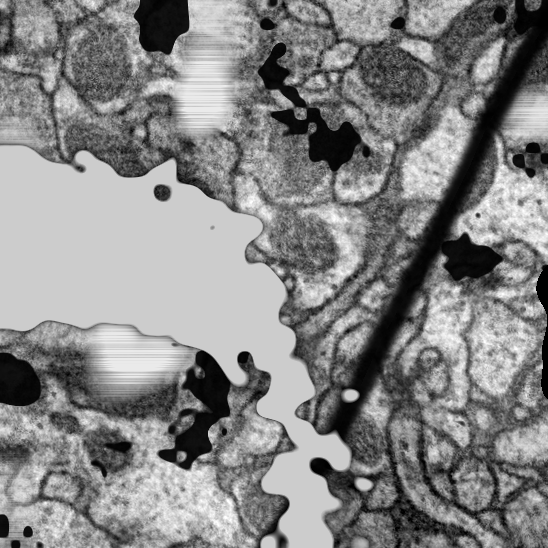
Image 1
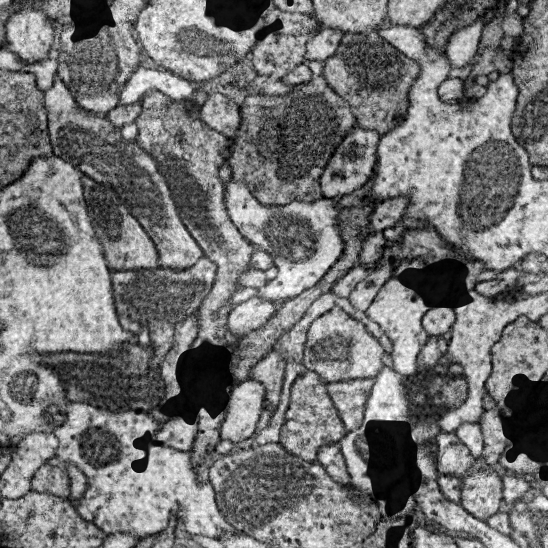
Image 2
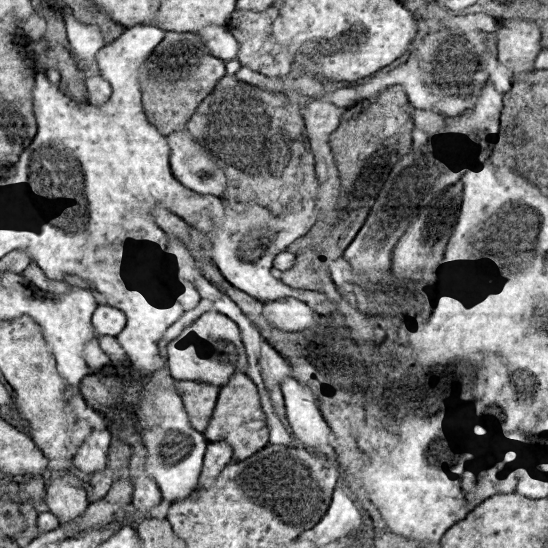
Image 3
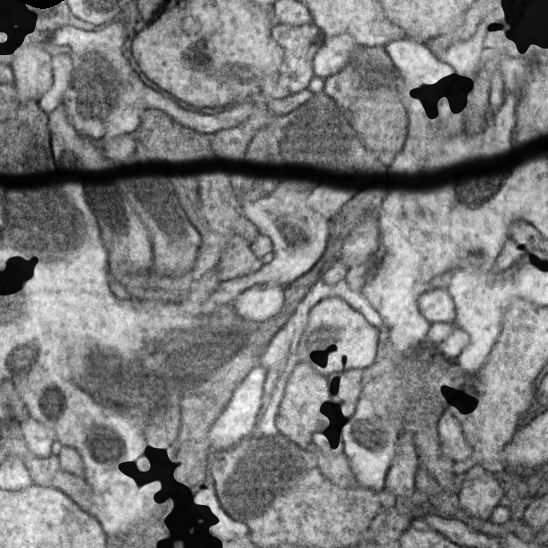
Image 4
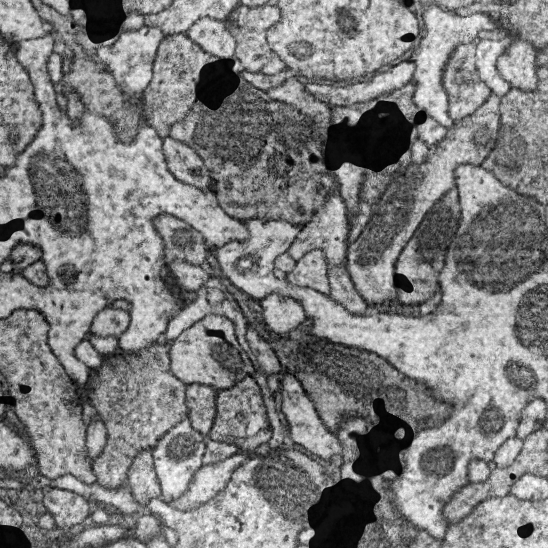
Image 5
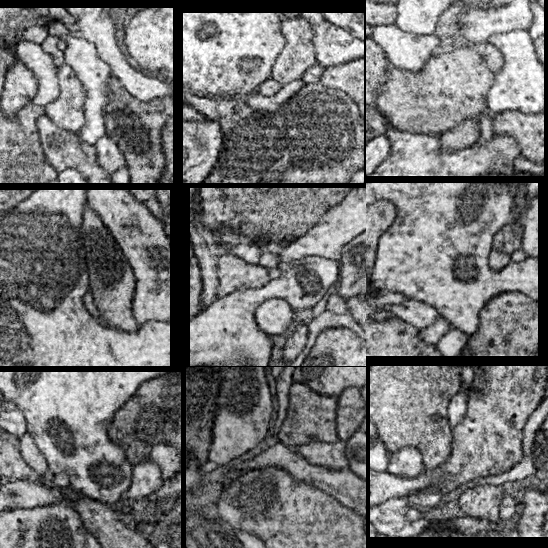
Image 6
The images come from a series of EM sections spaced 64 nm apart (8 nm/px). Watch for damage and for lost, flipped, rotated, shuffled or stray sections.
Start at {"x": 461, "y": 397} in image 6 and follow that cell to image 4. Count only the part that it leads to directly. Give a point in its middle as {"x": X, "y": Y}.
{"x": 455, "y": 445}

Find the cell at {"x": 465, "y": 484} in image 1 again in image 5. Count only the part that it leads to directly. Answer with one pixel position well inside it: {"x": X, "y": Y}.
{"x": 69, "y": 509}

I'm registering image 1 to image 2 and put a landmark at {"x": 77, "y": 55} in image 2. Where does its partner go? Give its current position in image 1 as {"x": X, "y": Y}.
{"x": 83, "y": 59}

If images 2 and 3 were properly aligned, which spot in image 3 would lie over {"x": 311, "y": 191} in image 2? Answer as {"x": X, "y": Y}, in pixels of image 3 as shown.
{"x": 236, "y": 191}

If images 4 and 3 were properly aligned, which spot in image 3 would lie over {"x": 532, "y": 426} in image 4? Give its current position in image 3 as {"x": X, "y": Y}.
{"x": 14, "y": 433}

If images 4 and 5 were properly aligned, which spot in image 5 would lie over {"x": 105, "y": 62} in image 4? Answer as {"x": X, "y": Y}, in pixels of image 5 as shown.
{"x": 444, "y": 44}

